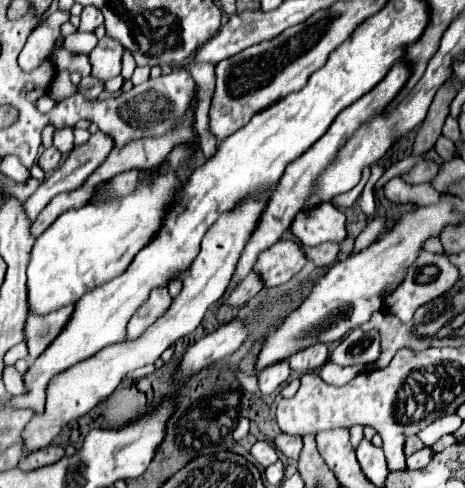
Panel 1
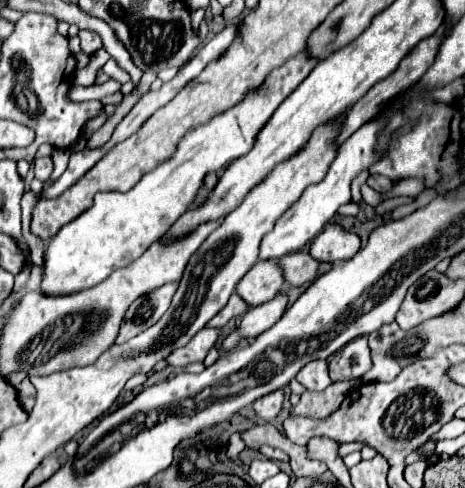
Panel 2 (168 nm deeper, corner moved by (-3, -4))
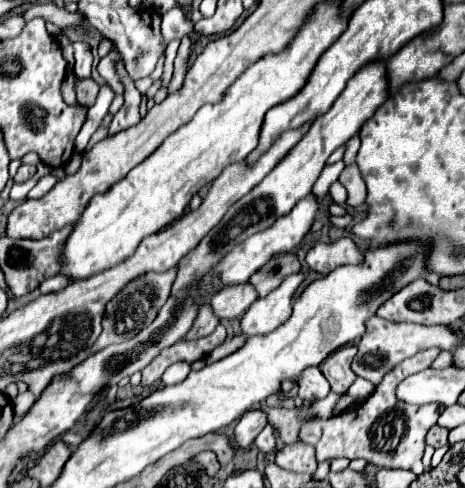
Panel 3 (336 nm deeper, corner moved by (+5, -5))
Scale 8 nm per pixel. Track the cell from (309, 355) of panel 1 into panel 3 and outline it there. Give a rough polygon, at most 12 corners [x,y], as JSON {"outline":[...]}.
{"outline":[[308,367],[298,379],[298,397],[318,401],[330,393],[320,367]]}

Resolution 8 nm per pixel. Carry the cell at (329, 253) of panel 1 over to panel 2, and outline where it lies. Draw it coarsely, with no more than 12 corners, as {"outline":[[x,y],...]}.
{"outline":[[292,252],[278,260],[290,286],[314,280],[318,262],[308,252]]}

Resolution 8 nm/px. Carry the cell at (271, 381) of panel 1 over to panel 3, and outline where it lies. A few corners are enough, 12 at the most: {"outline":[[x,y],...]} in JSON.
{"outline":[[246,411],[234,429],[236,449],[250,449],[268,425],[266,413]]}

